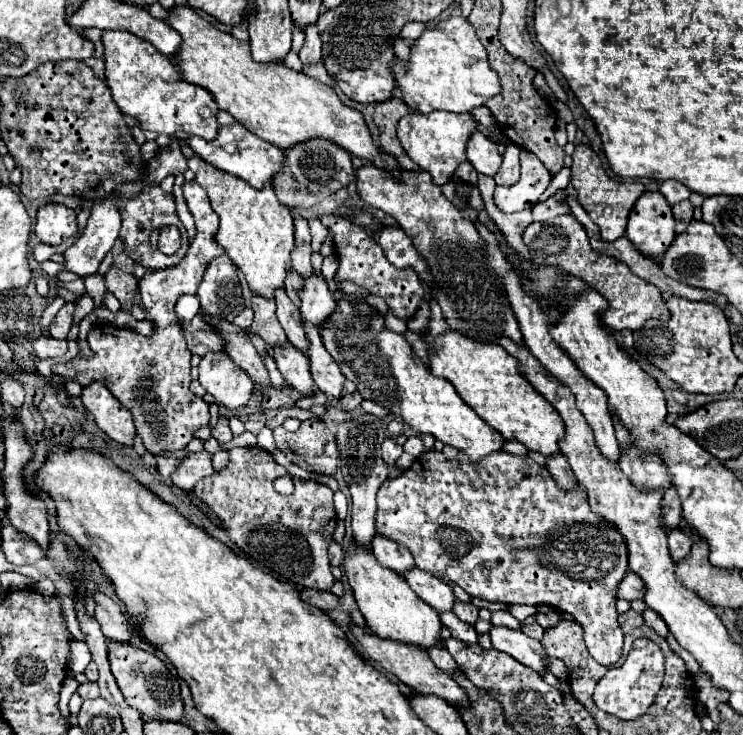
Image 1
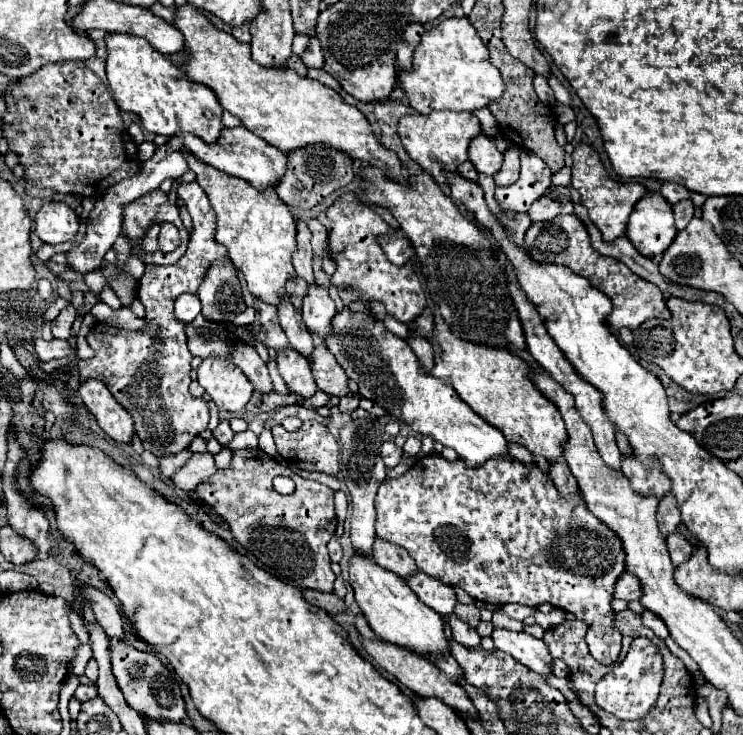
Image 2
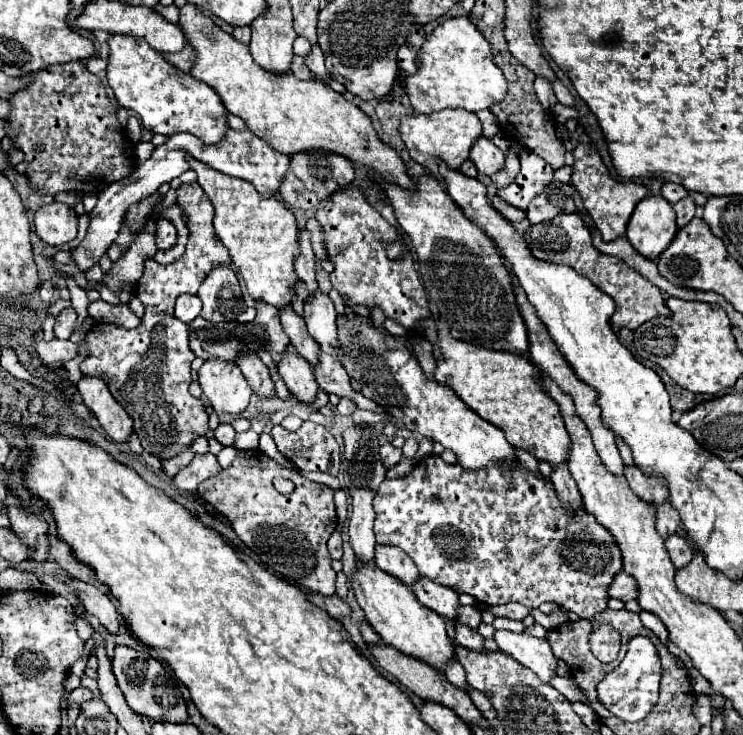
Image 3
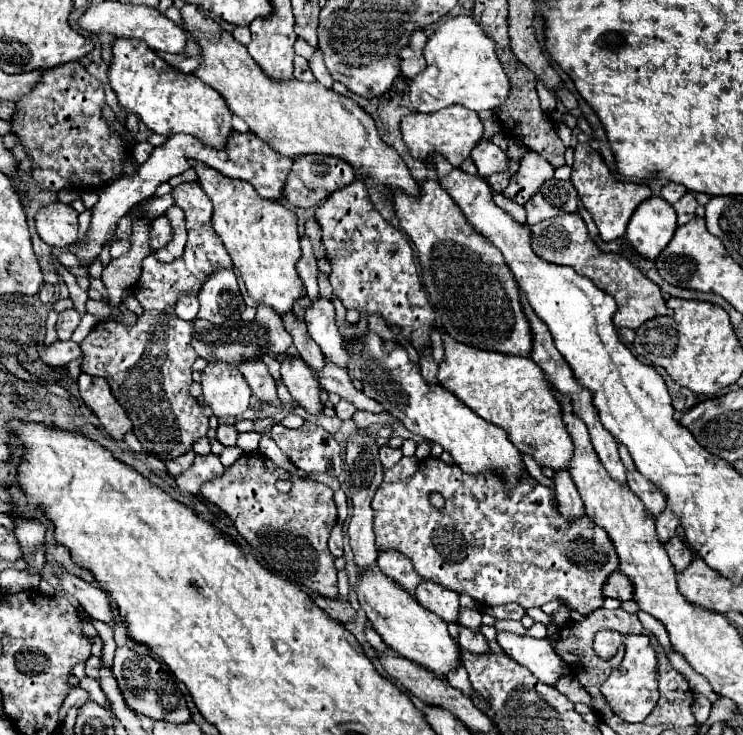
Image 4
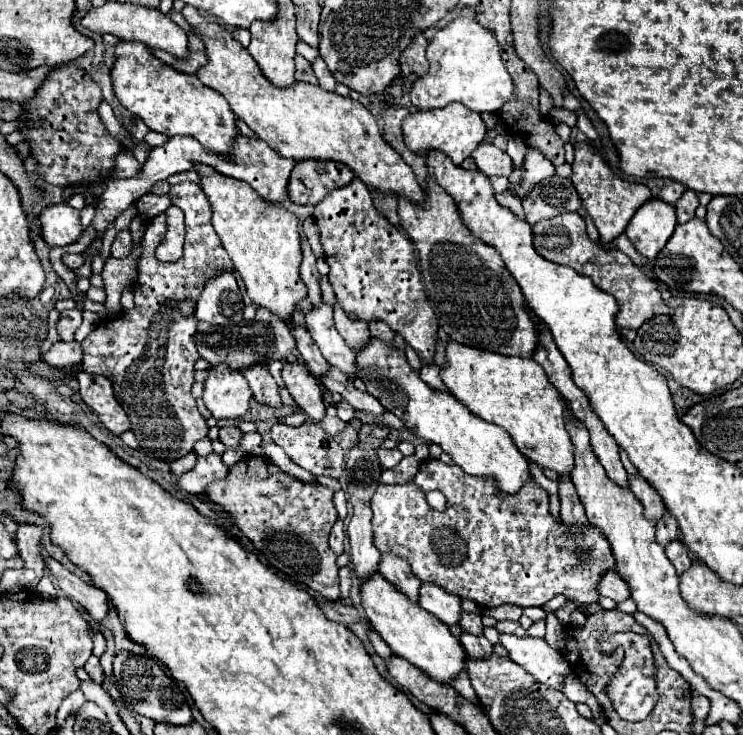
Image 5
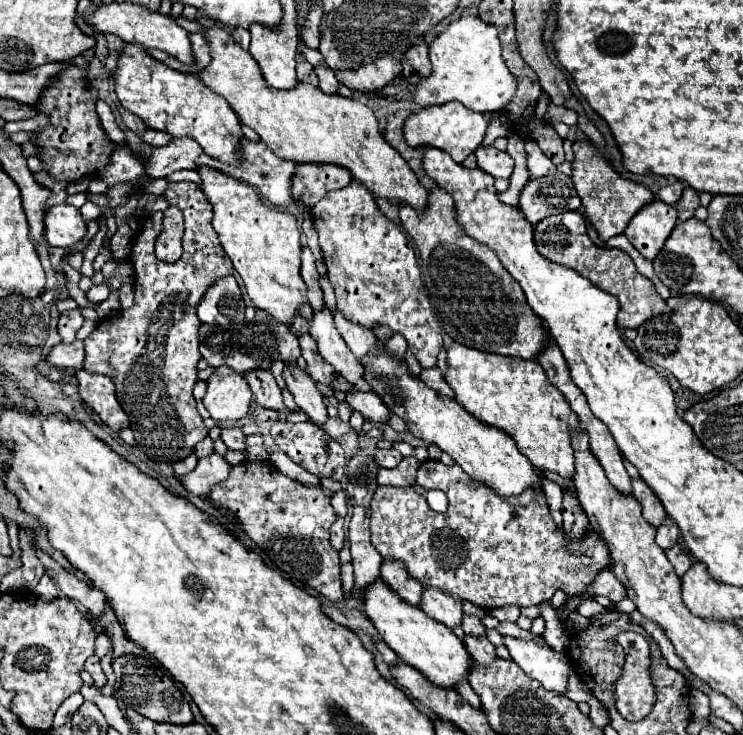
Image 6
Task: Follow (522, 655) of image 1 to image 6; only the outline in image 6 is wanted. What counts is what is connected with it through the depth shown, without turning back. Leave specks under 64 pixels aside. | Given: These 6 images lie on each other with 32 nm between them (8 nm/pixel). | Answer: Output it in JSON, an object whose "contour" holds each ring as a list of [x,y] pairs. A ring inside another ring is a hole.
{"contour":[[[506,636],[504,646],[510,650],[512,660],[534,680],[538,680],[546,690],[566,694],[568,676],[574,672],[566,654],[546,648],[536,642],[524,642]]]}

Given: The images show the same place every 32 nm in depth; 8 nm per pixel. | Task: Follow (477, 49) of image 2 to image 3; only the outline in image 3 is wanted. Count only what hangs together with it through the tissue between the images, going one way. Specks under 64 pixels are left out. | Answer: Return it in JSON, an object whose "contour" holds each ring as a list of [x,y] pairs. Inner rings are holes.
{"contour":[[[456,16],[440,22],[418,54],[420,68],[414,76],[406,76],[410,104],[416,112],[432,114],[444,108],[466,108],[470,112],[486,110],[506,96],[506,78],[494,64],[492,44],[478,32],[468,16]]]}

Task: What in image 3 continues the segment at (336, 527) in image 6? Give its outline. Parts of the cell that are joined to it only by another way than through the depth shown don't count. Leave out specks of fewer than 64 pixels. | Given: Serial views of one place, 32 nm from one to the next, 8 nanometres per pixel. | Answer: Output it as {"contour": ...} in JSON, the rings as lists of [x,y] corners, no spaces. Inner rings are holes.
{"contour":[[[334,530],[330,540],[328,540],[328,550],[330,550],[330,556],[334,560],[340,560],[342,558],[342,536],[340,536],[340,530]]]}

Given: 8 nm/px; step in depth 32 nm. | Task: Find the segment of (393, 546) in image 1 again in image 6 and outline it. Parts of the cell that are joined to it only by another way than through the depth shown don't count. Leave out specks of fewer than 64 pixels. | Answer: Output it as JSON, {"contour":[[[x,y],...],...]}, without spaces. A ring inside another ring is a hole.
{"contour":[[[384,560],[382,568],[380,568],[380,578],[382,582],[386,582],[404,602],[408,602],[410,606],[422,606],[422,584],[418,580],[414,580],[404,564],[400,562],[390,562]]]}

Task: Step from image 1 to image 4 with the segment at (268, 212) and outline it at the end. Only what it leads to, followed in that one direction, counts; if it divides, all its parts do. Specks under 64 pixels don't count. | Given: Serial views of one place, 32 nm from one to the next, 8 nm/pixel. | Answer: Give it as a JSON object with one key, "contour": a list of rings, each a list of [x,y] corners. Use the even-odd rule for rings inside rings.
{"contour":[[[192,162],[192,168],[198,174],[202,190],[212,200],[212,226],[220,236],[224,248],[228,250],[234,268],[244,278],[248,294],[254,298],[256,304],[270,306],[280,316],[292,312],[294,302],[300,300],[304,292],[304,284],[296,272],[300,256],[296,214],[280,202],[260,198],[250,184],[228,178],[202,162]]]}

